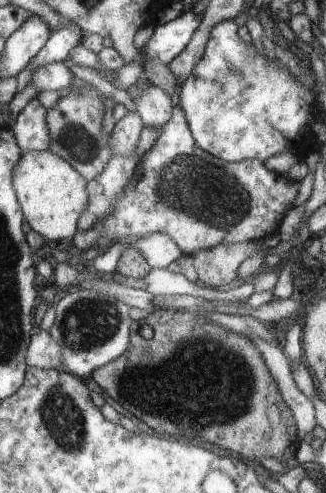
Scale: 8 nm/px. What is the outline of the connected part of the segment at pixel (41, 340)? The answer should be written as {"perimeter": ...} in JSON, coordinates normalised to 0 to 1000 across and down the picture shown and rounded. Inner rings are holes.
{"perimeter":[[[123,667],[104,682],[92,682],[92,698],[80,710],[80,734],[98,746],[190,746],[190,706],[160,686],[153,673]]]}

